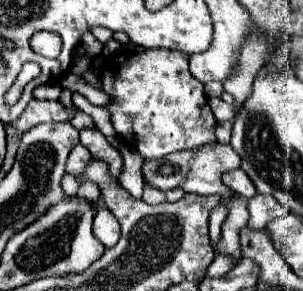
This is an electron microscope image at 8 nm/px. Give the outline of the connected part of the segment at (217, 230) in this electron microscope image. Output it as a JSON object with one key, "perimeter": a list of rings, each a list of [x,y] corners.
{"perimeter":[[[225,204],[217,205],[211,212],[208,222],[209,235],[212,244],[219,240],[221,235],[221,225],[228,214]]]}

